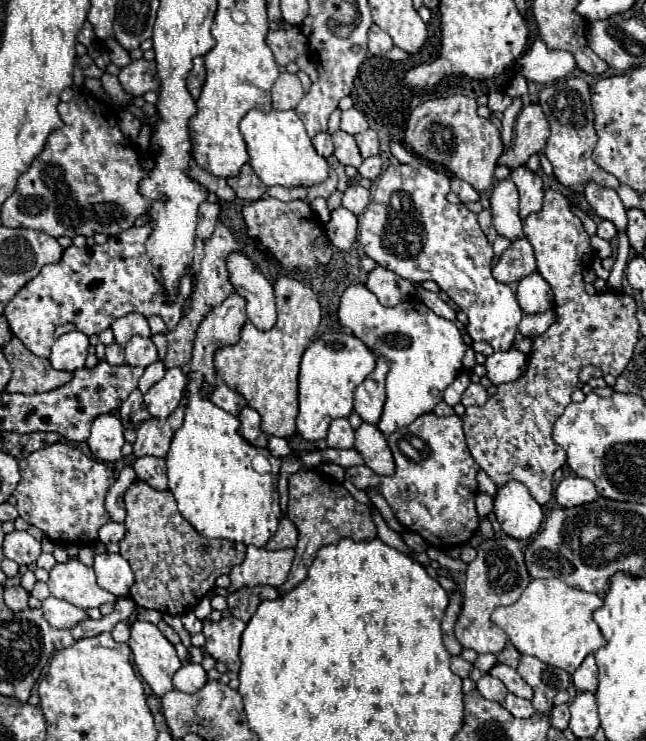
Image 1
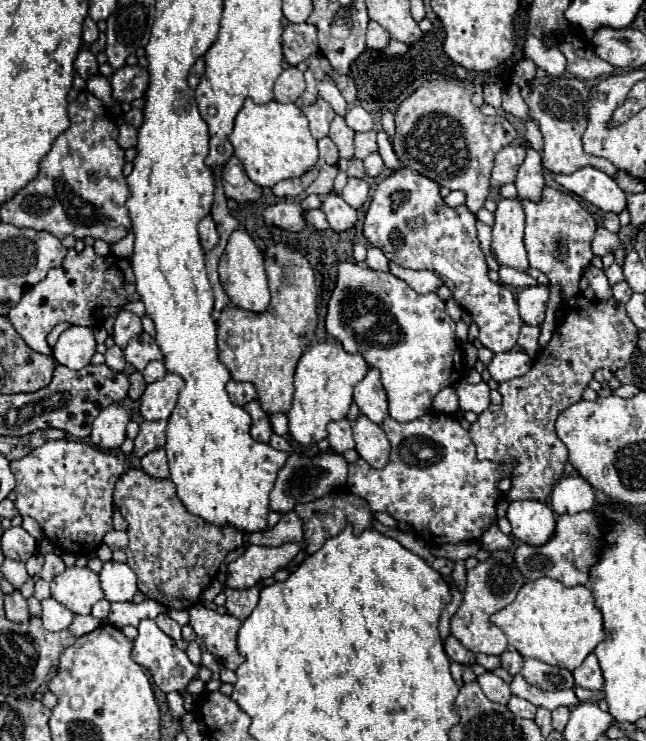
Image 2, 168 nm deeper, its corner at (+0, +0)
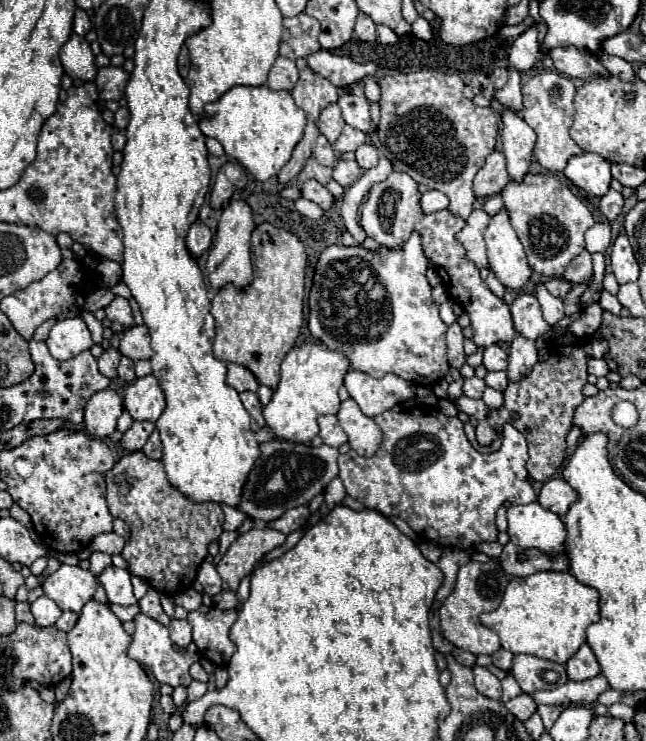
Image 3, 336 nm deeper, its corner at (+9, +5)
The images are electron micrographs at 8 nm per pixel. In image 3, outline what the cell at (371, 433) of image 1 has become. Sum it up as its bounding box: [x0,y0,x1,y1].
[338,399,382,457]

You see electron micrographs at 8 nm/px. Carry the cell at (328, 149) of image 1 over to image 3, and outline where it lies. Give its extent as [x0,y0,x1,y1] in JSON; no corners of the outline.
[312,135,336,167]

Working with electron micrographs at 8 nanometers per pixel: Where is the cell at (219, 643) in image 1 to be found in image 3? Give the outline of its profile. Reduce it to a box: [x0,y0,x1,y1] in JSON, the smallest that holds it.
[188,605,236,667]

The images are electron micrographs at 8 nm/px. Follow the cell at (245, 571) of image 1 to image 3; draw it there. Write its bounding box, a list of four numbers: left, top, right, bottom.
[216,527,286,591]

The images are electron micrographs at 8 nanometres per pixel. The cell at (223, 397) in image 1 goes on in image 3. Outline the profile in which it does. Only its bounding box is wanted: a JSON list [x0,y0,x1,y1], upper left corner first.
[228,363,258,393]

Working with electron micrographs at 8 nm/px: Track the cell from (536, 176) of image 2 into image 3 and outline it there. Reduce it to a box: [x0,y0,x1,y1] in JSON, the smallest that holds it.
[502,109,536,181]

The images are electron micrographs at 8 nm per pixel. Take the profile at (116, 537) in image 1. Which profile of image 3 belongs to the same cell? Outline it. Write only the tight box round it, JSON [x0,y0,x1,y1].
[90,533,124,555]

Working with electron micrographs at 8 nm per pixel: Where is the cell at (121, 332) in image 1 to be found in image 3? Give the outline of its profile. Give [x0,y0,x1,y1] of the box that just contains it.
[104,297,134,333]

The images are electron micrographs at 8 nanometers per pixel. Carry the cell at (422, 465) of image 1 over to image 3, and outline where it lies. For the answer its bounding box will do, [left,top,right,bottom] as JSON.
[338,405,536,549]

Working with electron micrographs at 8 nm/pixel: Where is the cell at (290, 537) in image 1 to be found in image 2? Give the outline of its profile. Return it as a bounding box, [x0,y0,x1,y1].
[249,512,303,546]

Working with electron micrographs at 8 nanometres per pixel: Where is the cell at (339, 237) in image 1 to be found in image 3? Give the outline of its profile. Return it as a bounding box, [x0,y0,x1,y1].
[300,179,334,211]

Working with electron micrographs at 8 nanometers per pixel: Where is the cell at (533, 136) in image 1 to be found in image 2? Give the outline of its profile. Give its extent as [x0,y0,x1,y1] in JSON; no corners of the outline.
[491,146,527,186]

